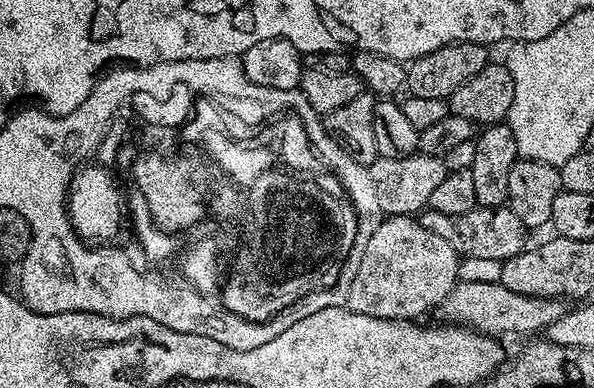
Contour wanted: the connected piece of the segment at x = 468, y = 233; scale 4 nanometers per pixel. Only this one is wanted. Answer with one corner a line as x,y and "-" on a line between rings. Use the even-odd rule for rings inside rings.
477,207
462,215
442,215
424,211
419,214
418,220
422,227
426,227
426,231
434,231
436,235
442,235
442,239
446,239
454,247
454,251
464,259
473,257
506,262
526,248
524,241
526,228
522,220
514,215
514,211
507,207
498,209

